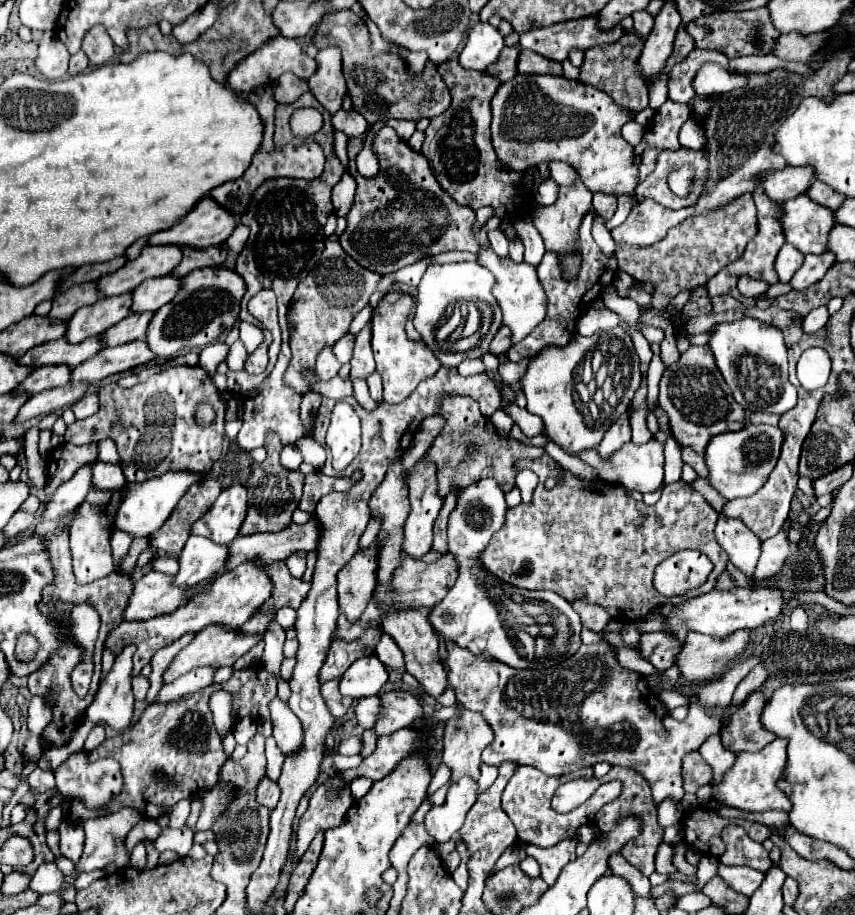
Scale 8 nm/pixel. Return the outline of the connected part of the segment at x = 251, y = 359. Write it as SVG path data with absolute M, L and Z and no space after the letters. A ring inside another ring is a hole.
M262 328L262 332L264 332L264 342L262 342L262 346L260 346L258 350L254 350L254 352L248 356L246 364L244 364L244 368L246 368L250 374L262 374L262 372L266 370L266 366L268 366L268 346L270 346L270 332L268 332L266 328Z

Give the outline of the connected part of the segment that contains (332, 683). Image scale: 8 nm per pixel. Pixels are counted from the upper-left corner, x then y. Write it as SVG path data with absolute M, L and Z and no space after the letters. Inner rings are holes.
M334 678L334 680L328 680L320 686L322 698L324 698L324 702L326 702L326 706L334 718L342 718L348 712L348 708L352 706L352 698L340 694L338 682L340 682L340 678Z

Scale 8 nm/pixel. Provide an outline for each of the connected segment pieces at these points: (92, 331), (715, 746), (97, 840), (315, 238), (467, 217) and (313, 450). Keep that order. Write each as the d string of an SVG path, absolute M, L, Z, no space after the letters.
M130 294L112 296L112 298L98 298L90 306L82 306L78 312L72 314L66 330L68 342L82 342L90 336L104 334L108 328L118 324L130 314Z
M718 734L712 736L712 738L708 738L708 740L700 746L698 752L700 752L702 758L712 766L712 770L714 770L714 782L718 782L718 778L722 778L722 774L734 764L734 756L736 756L734 752L726 750L726 748L722 746L722 742L718 742Z
M126 808L116 814L84 822L86 846L76 864L78 872L92 872L108 864L114 864L118 869L129 867L130 854L125 849L124 840L140 820L142 814L138 814L138 810Z
M304 92L296 102L292 104L278 104L276 106L276 132L274 132L274 142L292 142L292 130L290 130L290 116L298 110L298 108L316 108L320 110L320 114L324 116L324 126L320 132L316 132L312 138L316 142L322 144L322 148L326 150L326 168L322 172L320 178L316 180L294 180L294 178L276 178L270 182L264 182L256 192L254 198L250 200L250 206L246 210L246 214L242 214L242 222L250 228L250 238L244 246L244 250L238 256L238 264L236 264L236 272L246 280L246 282L258 282L258 284L248 284L252 286L246 296L242 298L242 312L240 312L240 320L250 322L250 314L246 310L246 302L252 298L252 292L256 294L260 288L268 288L274 290L277 296L277 308L279 326L281 329L282 344L281 347L290 347L289 332L286 314L292 299L292 294L298 286L298 282L302 278L306 278L306 274L310 272L310 268L314 268L314 264L318 262L320 254L322 254L322 246L324 246L324 224L328 220L328 216L332 214L332 200L330 200L330 192L334 188L334 184L340 180L342 176L342 162L338 160L336 152L334 152L334 128L330 124L330 114L326 110L322 110L322 106L318 106L318 100L314 98L314 94Z
M382 126L376 132L374 140L372 140L372 152L378 156L378 164L380 164L380 170L378 170L378 174L374 178L366 178L366 176L358 174L358 170L356 170L356 154L360 152L360 148L362 148L362 138L350 138L350 142L348 142L348 160L350 160L348 162L348 172L354 176L358 188L356 188L354 204L352 204L350 212L346 214L348 226L346 226L344 234L340 236L342 248L360 266L364 266L368 270L374 270L374 272L384 276L384 274L396 272L396 270L400 270L404 266L410 266L410 264L422 260L424 256L432 256L432 254L448 251L468 251L478 254L484 246L490 247L487 234L490 230L500 229L500 219L496 216L492 217L482 228L483 236L485 237L478 238L480 234L472 232L472 226L476 222L474 210L458 206L458 202L454 202L440 188L438 180L434 178L434 174L432 174L432 170L428 166L428 160L420 152L412 150L408 146L408 142L400 140L398 134L394 132L394 128Z
M302 436L302 438L298 438L296 442L292 442L288 446L298 448L302 452L302 456L304 456L304 462L314 466L316 470L320 470L324 466L324 462L326 462L326 450L312 436Z

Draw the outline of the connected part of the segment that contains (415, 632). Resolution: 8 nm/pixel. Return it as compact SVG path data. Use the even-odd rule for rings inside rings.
M406 610L406 614L386 614L386 618L382 618L382 630L396 640L396 644L404 652L406 670L420 682L424 692L430 694L432 698L438 698L446 690L448 682L444 666L438 656L440 636L428 620L428 610Z

